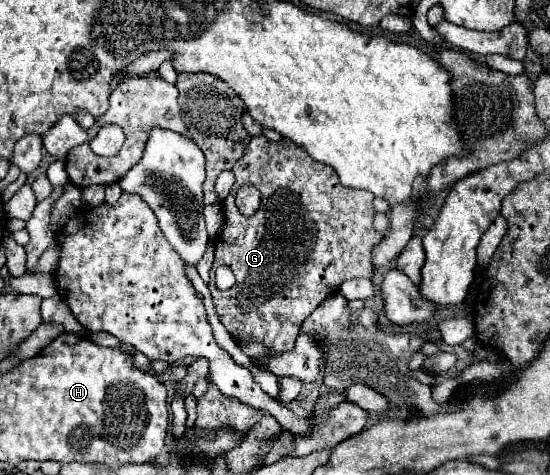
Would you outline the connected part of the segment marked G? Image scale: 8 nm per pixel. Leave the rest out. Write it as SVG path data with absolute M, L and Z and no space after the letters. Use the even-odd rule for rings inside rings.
M266 136L252 138L244 156L236 162L232 172L236 176L236 184L222 202L224 228L214 242L216 258L212 270L218 266L228 266L236 276L236 284L228 290L220 290L212 274L208 288L212 292L218 318L232 334L232 338L236 342L260 340L270 348L268 354L276 356L294 348L300 324L330 294L338 292L340 284L358 276L374 276L372 250L384 238L384 234L376 232L372 226L374 194L342 186L330 166L312 160L288 138L282 138L280 142L270 142ZM242 184L252 184L262 192L262 204L254 216L242 216L234 204L236 190Z

